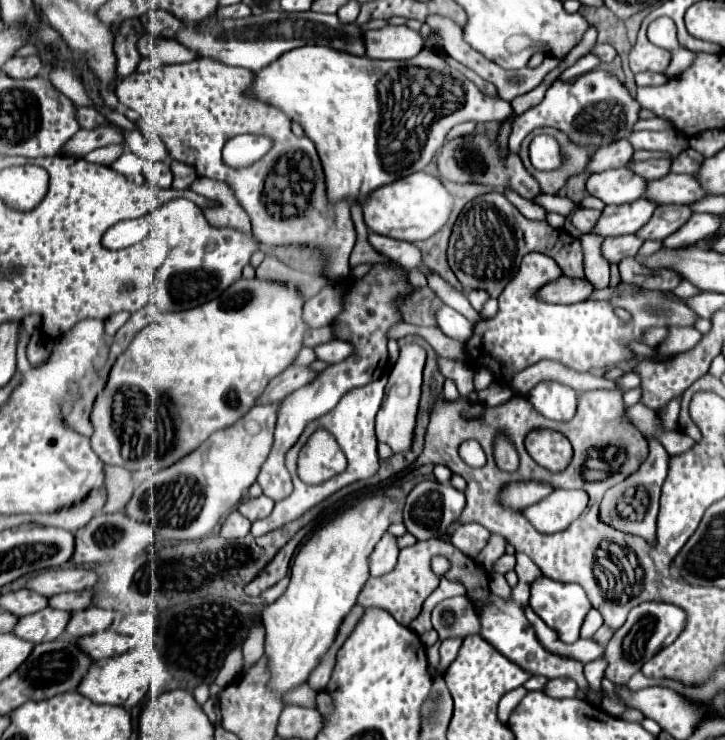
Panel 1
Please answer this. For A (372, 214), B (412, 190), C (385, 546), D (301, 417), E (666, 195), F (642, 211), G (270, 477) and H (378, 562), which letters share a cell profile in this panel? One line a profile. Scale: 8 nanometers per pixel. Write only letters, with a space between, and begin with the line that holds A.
A B
C H
D G
E
F

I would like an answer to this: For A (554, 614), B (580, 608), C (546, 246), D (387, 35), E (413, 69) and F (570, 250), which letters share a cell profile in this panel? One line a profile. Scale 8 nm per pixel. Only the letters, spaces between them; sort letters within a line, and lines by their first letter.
A B
C F
D
E

